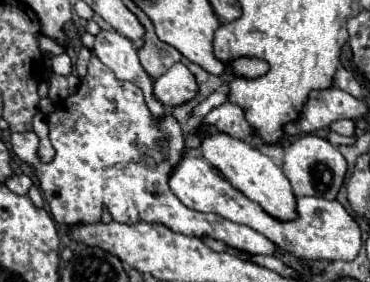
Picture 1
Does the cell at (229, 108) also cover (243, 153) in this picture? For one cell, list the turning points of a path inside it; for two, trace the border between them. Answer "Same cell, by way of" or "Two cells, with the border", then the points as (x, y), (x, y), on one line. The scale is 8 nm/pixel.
Two cells, with the border (201, 125), (211, 125), (214, 129), (220, 130), (220, 133), (228, 134), (228, 137), (239, 138), (239, 140), (247, 141)

